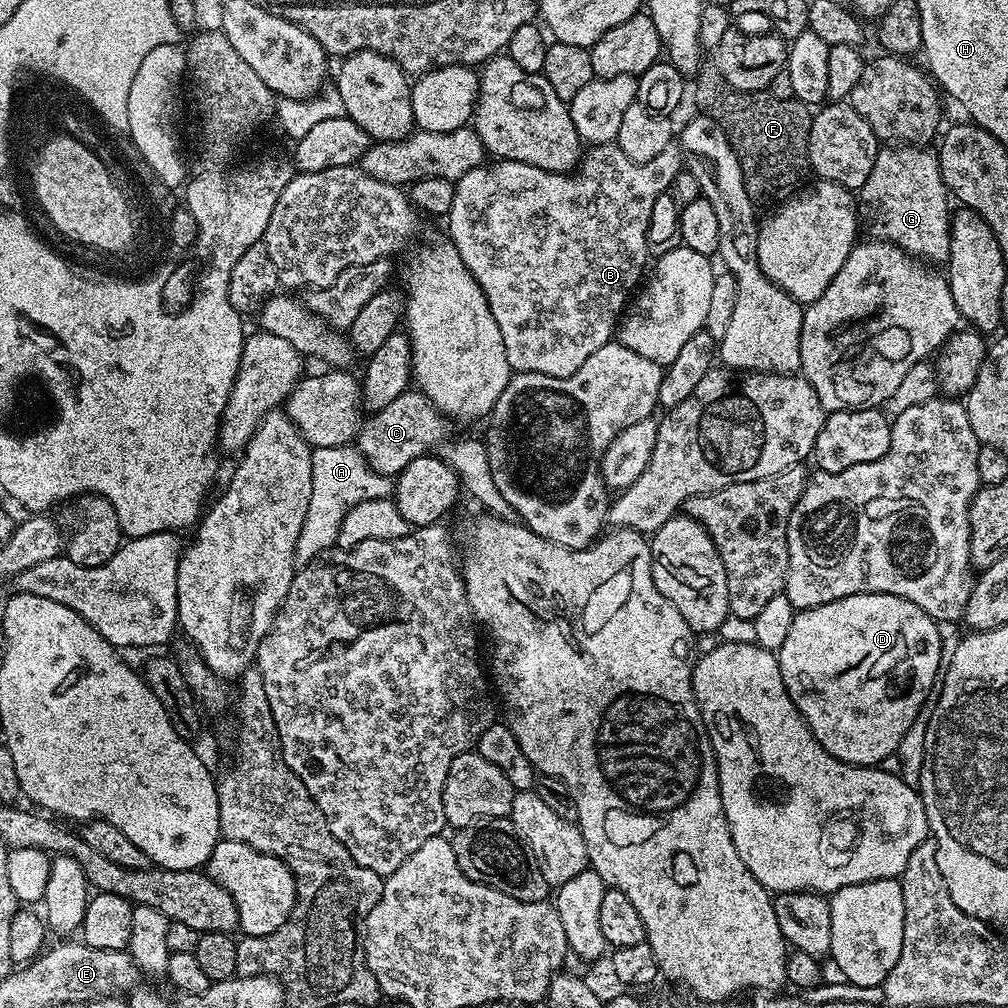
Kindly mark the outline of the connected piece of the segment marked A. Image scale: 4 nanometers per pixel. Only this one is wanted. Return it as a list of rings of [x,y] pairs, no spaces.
[[[356,446],[313,448],[310,507],[306,509],[306,522],[302,522],[302,534],[298,534],[297,565],[310,563],[314,557],[329,551],[335,545],[339,527],[354,506],[358,506],[363,500],[391,497],[393,492],[393,481],[372,470]]]

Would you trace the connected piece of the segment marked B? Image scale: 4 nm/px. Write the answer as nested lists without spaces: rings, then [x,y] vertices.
[[[613,142],[589,147],[580,157],[578,170],[571,174],[542,170],[533,164],[523,164],[513,160],[497,159],[492,162],[492,165],[490,164],[470,170],[466,174],[462,174],[460,180],[455,181],[454,206],[450,206],[446,217],[447,239],[451,240],[452,245],[458,250],[462,262],[466,262],[466,270],[470,270],[470,274],[478,282],[482,294],[486,296],[490,314],[494,314],[494,322],[498,322],[498,330],[502,330],[506,358],[510,362],[513,373],[533,372],[534,374],[546,374],[550,378],[566,378],[570,374],[574,374],[574,370],[578,370],[578,366],[582,366],[582,362],[586,362],[586,358],[590,358],[590,354],[594,354],[613,339],[618,328],[618,321],[625,311],[630,297],[637,291],[650,264],[648,223],[650,214],[654,210],[654,202],[658,202],[658,198],[671,189],[676,175],[682,170],[682,153],[679,147],[669,146],[666,150],[662,150],[662,154],[658,154],[658,158],[636,164],[632,159],[627,158],[626,154]]]

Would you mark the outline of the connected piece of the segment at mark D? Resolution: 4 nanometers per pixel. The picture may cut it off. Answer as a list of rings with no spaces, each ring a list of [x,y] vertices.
[[[854,594],[797,611],[778,653],[782,682],[816,741],[834,758],[847,764],[880,766],[897,751],[938,674],[936,623],[914,602],[890,594]]]

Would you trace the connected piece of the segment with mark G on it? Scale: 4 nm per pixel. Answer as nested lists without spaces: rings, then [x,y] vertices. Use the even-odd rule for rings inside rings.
[[[900,142],[877,151],[874,170],[858,190],[858,220],[871,239],[897,244],[913,258],[944,266],[950,254],[948,200],[939,155],[931,147]]]

